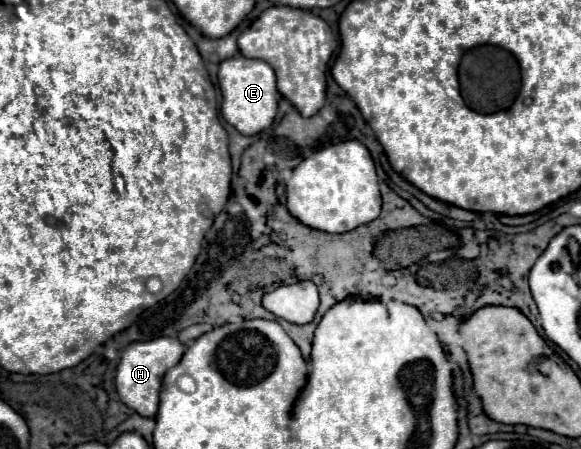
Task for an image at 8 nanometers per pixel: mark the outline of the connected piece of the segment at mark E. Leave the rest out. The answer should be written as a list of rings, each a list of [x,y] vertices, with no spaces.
[[[240,53],[224,59],[218,69],[218,85],[222,91],[222,115],[242,135],[256,135],[272,125],[278,109],[278,89],[274,69],[266,61],[248,59]]]

